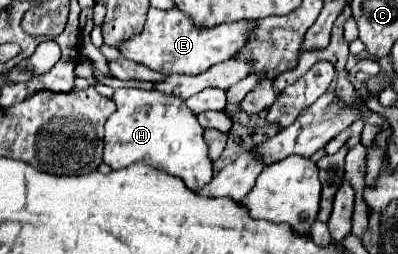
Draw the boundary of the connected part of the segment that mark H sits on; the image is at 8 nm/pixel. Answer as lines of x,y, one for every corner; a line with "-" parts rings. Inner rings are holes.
118,88
112,100
118,110
104,126
104,162
112,170
144,162
182,178
190,190
198,190
212,180
212,162
208,160
204,128
184,100
138,88

